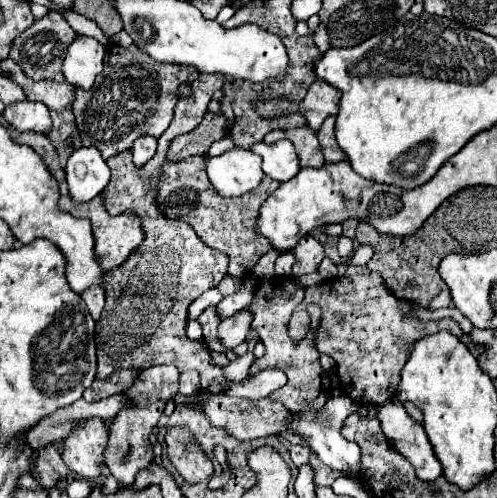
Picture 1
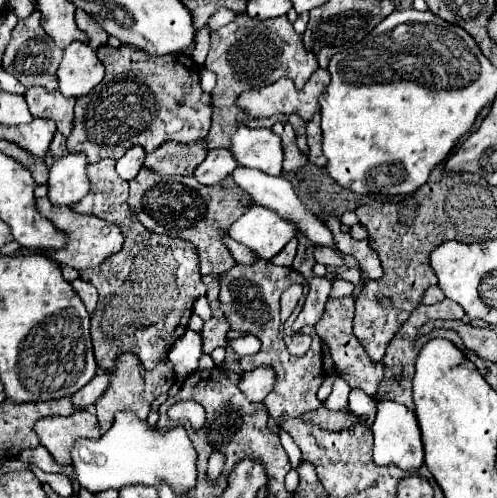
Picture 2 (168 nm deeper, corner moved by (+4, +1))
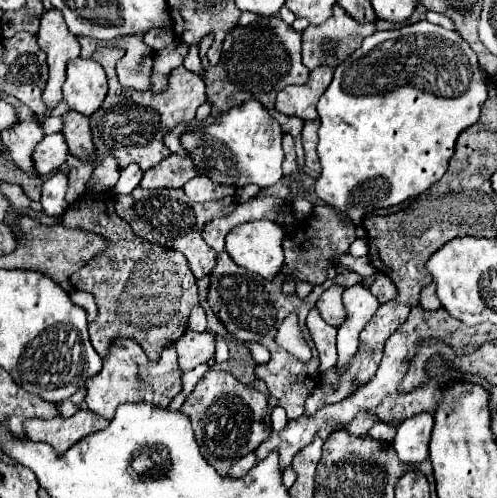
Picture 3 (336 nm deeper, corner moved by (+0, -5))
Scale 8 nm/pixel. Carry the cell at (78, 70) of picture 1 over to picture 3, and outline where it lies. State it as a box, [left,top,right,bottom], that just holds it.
[63,58,107,114]

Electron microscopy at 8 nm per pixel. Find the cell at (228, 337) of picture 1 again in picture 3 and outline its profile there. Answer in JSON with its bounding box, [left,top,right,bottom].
[177,332,215,370]

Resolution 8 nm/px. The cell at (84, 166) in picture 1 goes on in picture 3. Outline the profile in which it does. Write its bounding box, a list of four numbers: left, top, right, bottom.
[41,170,69,216]

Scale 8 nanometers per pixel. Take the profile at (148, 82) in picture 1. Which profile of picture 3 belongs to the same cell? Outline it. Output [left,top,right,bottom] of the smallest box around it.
[67,48,207,202]

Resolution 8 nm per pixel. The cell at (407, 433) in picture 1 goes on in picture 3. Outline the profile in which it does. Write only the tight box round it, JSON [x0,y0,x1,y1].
[393,412,433,464]

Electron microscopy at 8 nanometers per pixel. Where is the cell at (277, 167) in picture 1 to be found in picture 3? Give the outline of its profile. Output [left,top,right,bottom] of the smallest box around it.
[181,102,283,188]

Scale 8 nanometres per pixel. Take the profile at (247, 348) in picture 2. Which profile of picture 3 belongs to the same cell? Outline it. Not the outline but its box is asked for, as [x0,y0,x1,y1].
[249,342,269,364]

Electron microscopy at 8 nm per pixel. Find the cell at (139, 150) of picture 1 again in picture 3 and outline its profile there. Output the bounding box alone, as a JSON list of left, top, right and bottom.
[113,164,143,194]

